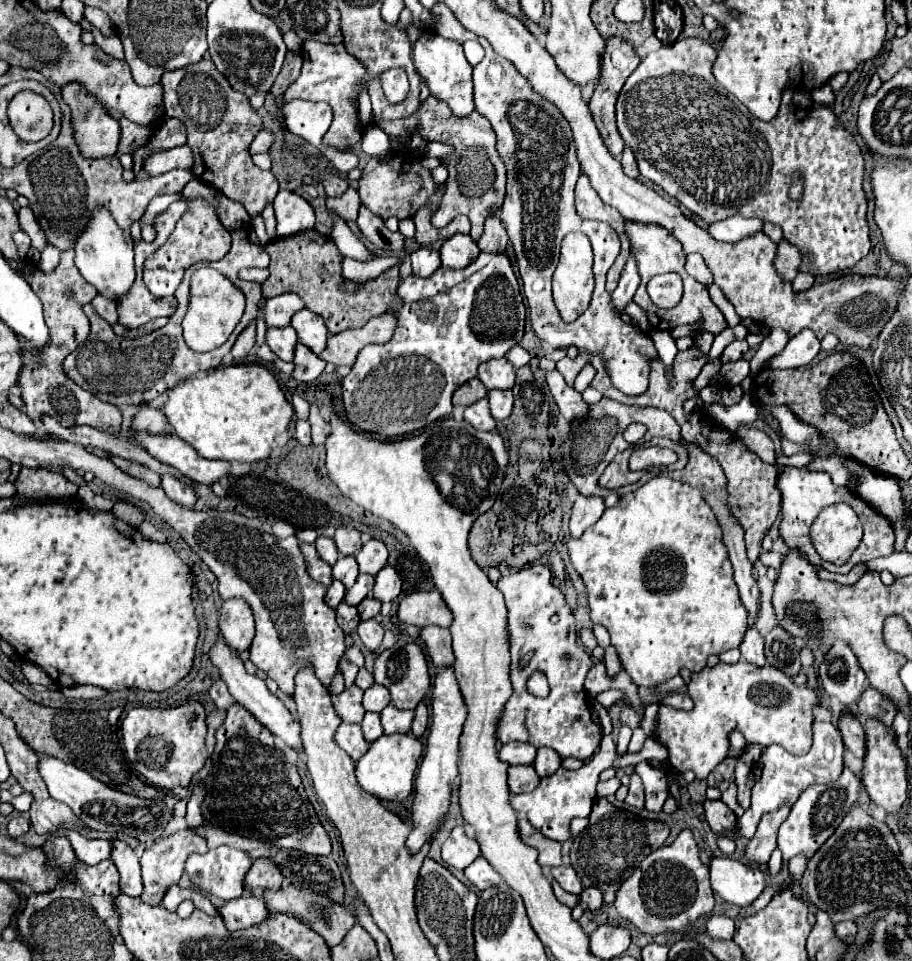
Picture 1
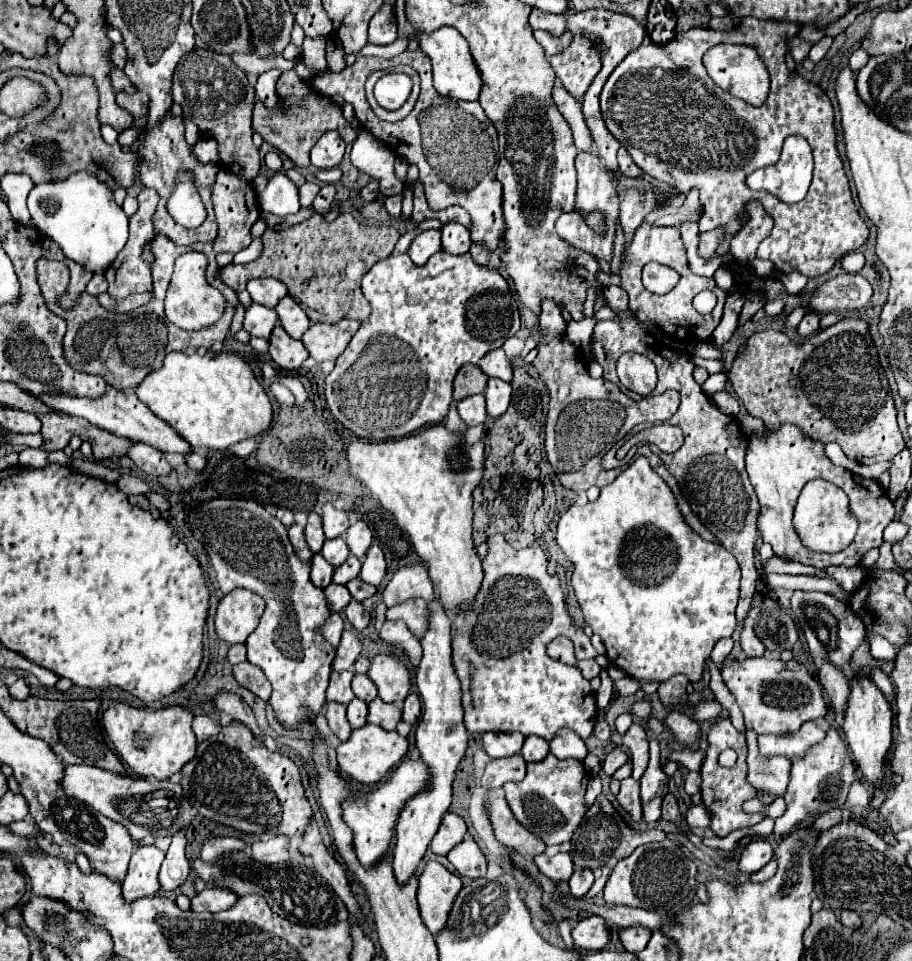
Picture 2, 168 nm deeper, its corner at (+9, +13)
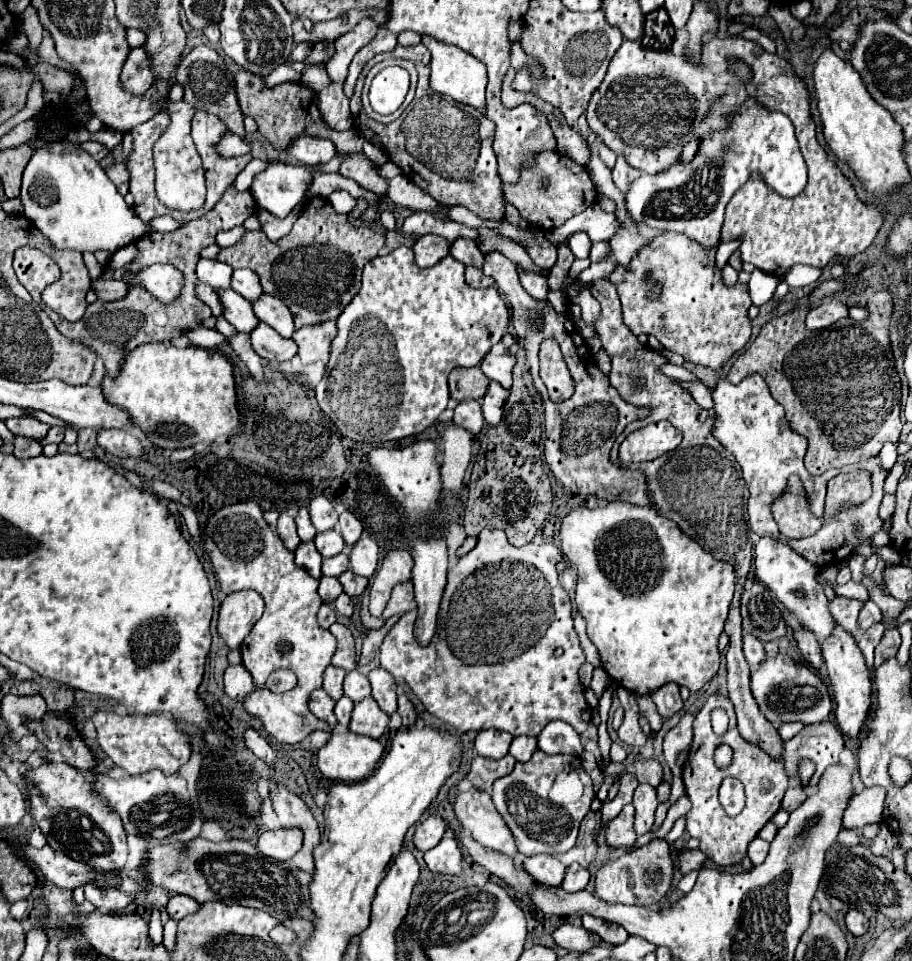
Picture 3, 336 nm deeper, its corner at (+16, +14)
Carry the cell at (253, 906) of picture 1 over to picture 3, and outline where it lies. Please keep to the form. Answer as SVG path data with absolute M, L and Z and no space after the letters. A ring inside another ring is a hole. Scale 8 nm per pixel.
M174 895L174 897L170 897L170 901L168 901L168 905L166 905L166 911L168 911L168 915L170 915L174 921L180 921L182 917L194 913L198 907L200 907L200 903L192 901L190 897Z

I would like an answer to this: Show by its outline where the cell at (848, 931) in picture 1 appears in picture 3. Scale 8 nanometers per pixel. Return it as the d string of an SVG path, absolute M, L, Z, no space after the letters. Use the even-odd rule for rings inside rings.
M852 909L848 915L846 915L846 927L848 931L854 935L854 937L862 937L868 929L870 929L870 921L868 917L858 911L858 909Z

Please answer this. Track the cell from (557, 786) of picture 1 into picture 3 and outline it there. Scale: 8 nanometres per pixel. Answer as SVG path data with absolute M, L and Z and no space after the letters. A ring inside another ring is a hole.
M536 749L528 763L516 763L510 775L494 781L490 797L512 831L518 851L530 857L538 853L556 855L570 851L576 845L580 823L588 815L596 793L580 757L548 755Z

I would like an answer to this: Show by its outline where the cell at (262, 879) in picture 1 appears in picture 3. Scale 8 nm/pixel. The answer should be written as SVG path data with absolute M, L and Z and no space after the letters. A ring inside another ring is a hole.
M298 827L276 829L276 831L262 833L256 847L266 857L272 857L276 861L288 861L292 855L300 851L302 839L304 839L304 833Z

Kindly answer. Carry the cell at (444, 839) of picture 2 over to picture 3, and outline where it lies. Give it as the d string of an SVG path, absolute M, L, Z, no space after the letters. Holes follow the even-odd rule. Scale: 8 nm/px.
M426 817L414 831L414 845L420 851L428 851L438 845L438 841L446 833L446 821L442 817Z

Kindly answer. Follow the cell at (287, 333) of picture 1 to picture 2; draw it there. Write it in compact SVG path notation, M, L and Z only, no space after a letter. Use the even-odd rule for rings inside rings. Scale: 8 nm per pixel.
M251 304L251 308L245 312L245 320L243 320L243 328L251 334L251 336L259 336L259 338L269 338L271 330L277 324L277 314L271 308L259 306L259 304Z

